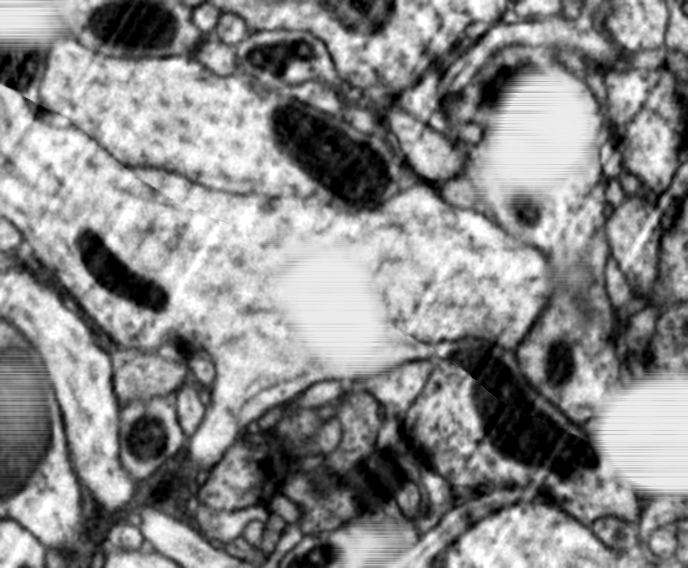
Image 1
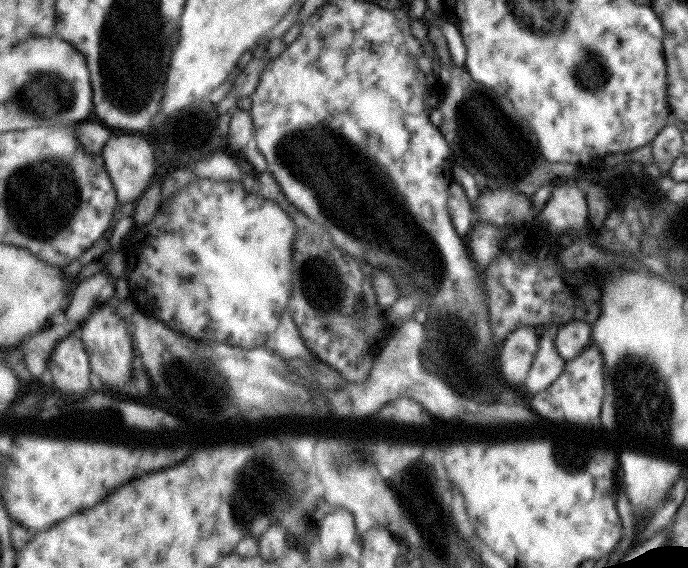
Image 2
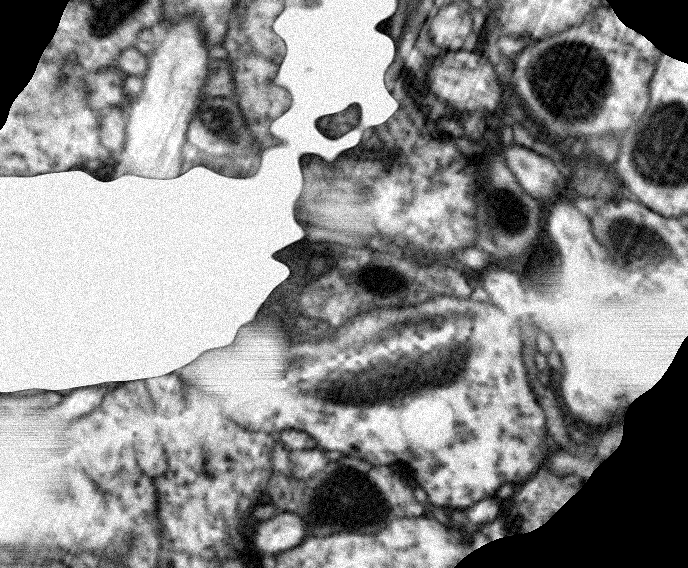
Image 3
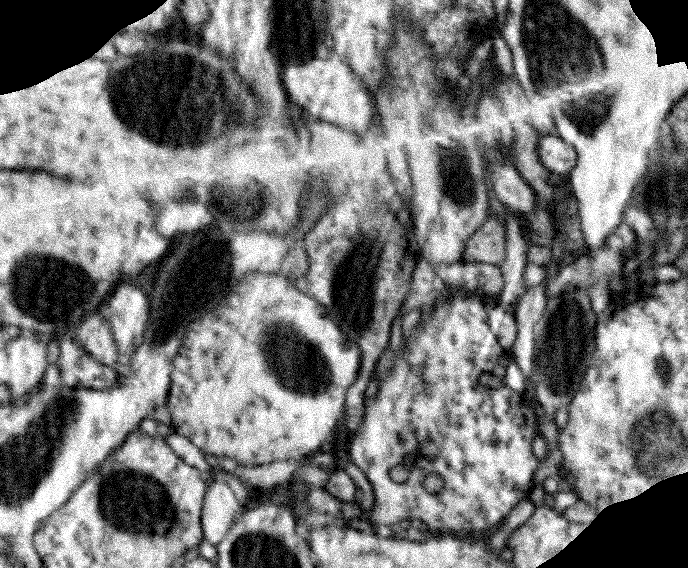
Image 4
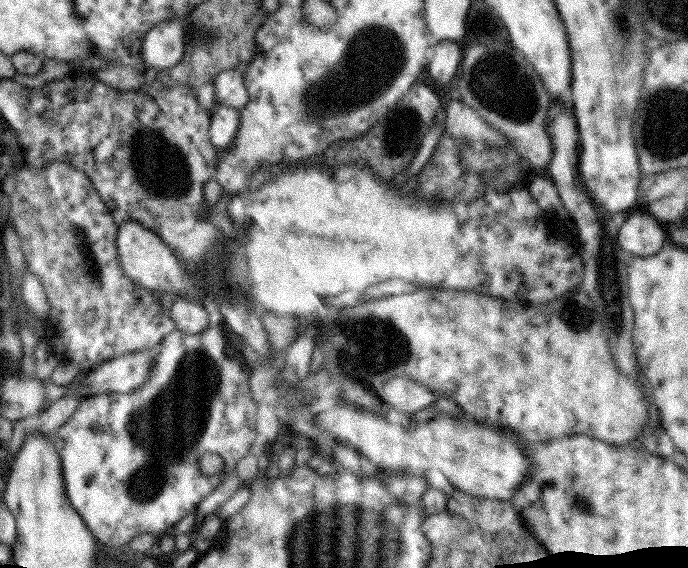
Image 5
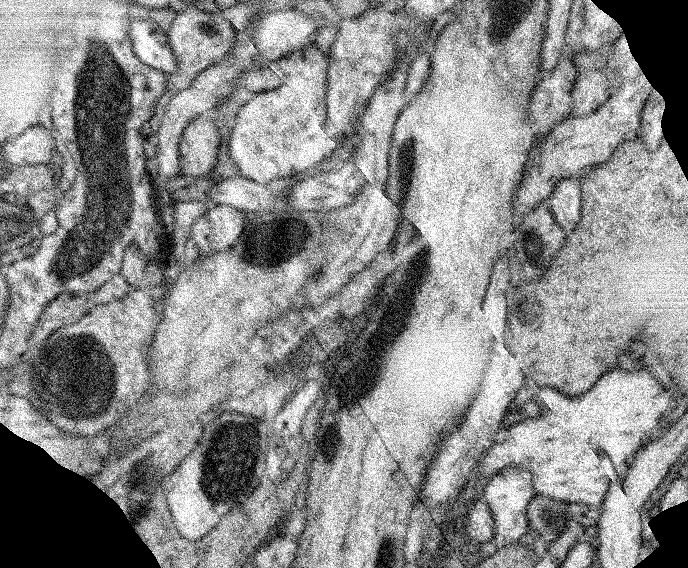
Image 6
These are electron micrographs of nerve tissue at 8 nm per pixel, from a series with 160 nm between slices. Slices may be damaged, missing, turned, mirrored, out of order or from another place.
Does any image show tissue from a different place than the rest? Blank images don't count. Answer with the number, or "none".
6

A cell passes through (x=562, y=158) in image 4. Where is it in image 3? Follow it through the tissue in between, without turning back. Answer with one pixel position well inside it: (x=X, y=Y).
(x=150, y=451)

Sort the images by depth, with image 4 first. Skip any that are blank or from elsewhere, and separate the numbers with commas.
4, 2, 3, 5, 1

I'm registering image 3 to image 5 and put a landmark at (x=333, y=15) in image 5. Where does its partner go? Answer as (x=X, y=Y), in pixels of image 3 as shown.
(x=445, y=408)

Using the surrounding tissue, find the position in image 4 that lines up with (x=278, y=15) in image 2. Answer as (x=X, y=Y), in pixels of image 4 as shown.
(x=417, y=558)

